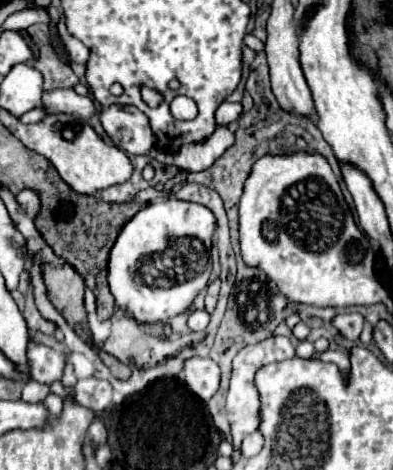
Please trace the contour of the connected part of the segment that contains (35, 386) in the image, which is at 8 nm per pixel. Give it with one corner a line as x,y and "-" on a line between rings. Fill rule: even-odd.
29,381
29,383
25,383
25,387
23,387
21,401
39,403
39,401
43,401
47,395
49,395
49,387
47,387
47,385
41,385
41,383
37,383
37,381

